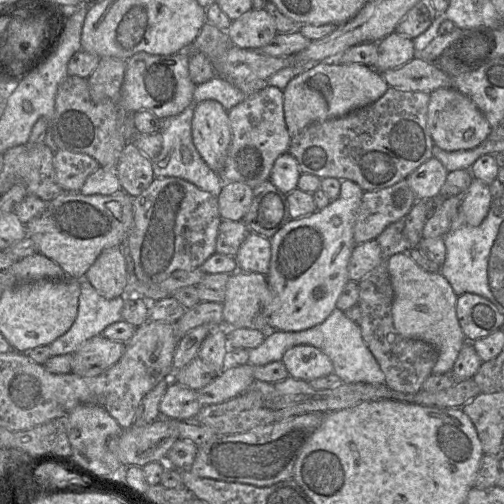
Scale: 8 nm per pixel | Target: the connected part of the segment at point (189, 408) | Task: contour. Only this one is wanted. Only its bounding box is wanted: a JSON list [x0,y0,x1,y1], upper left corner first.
[159,381,202,420]

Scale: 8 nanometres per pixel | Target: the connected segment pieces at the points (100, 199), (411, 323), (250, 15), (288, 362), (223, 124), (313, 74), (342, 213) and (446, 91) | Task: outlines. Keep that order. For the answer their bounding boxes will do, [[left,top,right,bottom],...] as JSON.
[[25,189,132,279],[387,252,466,374],[226,9,278,50],[281,345,334,382],[192,100,232,174],[283,63,388,137],[266,180,364,332],[427,88,491,152]]

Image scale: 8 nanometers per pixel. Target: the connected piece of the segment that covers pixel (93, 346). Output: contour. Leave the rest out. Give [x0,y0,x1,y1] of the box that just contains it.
[72,334,125,377]

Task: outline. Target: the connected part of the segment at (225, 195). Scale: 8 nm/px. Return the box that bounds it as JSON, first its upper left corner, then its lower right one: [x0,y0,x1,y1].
[217,182,253,221]

